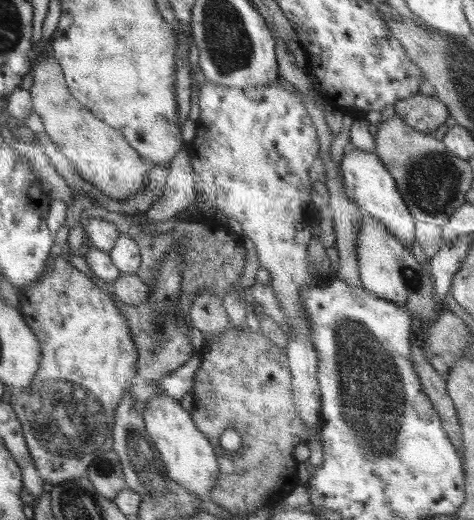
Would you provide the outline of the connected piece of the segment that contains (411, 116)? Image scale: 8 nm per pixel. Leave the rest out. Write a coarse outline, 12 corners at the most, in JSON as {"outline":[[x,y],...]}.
{"outline":[[421,92],[399,100],[395,114],[417,131],[434,134],[448,107]]}

